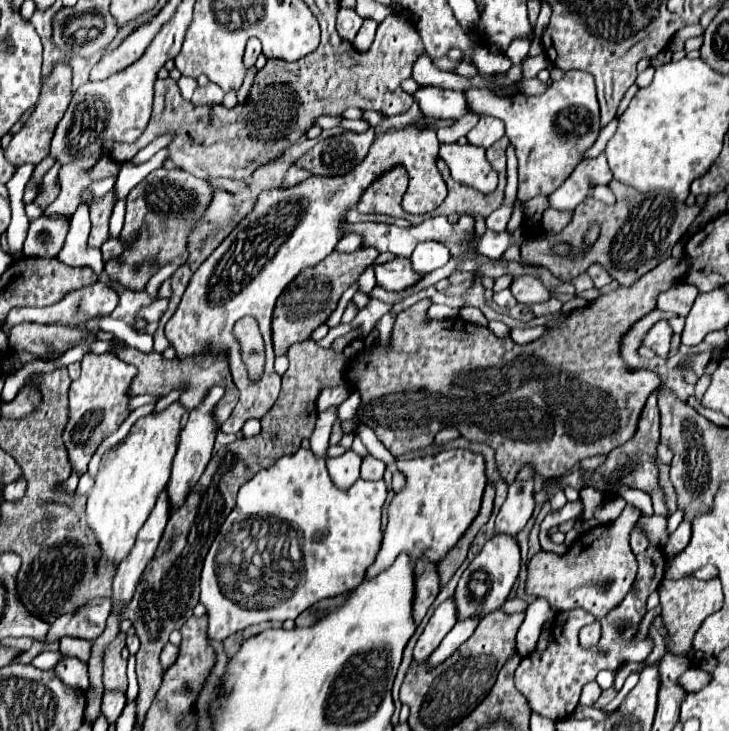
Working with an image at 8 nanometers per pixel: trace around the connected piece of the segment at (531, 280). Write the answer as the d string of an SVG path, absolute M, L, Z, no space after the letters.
M521 275L511 283L511 293L513 297L523 303L523 305L535 305L535 303L543 303L551 297L551 293L543 287L543 283L533 277L533 275Z

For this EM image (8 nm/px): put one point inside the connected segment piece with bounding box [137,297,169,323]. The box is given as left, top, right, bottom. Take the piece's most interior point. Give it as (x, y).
(152, 313)

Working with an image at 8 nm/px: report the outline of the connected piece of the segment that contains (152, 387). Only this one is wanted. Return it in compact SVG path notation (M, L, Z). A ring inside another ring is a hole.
M125 347L125 349L121 349L121 351L117 353L117 357L123 359L125 363L135 365L135 367L139 369L139 373L137 373L137 377L133 379L133 385L131 385L131 389L129 389L131 395L141 395L141 393L167 395L167 393L171 393L171 391L175 391L175 389L181 389L179 401L187 407L187 411L193 411L193 407L199 407L199 405L203 403L205 395L209 393L209 389L211 389L215 383L221 385L221 387L225 387L227 395L223 395L223 399L217 403L217 421L215 421L215 423L217 423L219 427L221 427L223 421L231 415L231 411L233 411L233 407L235 407L235 403L237 403L237 399L239 399L239 391L237 391L237 387L233 385L233 381L231 381L231 385L227 383L229 369L227 369L227 365L225 365L225 357L223 357L223 355L217 357L217 359L213 359L213 357L203 357L203 359L191 357L191 359L185 359L185 361L173 359L173 361L169 363L169 361L165 361L165 359L161 357L161 353L157 353L157 351L143 353L143 351L139 351L139 349Z

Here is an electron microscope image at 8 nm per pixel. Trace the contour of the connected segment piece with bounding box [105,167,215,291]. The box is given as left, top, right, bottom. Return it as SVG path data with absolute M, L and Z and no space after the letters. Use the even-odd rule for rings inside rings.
M155 169L151 171L137 187L127 195L127 215L123 225L123 235L133 235L137 227L145 227L145 235L133 243L133 247L125 249L125 255L117 259L109 259L105 263L105 273L111 281L129 287L131 291L143 291L147 281L165 267L171 259L187 253L187 237L199 225L205 215L211 199L213 187L209 187L207 179L197 179L189 175L185 169Z

